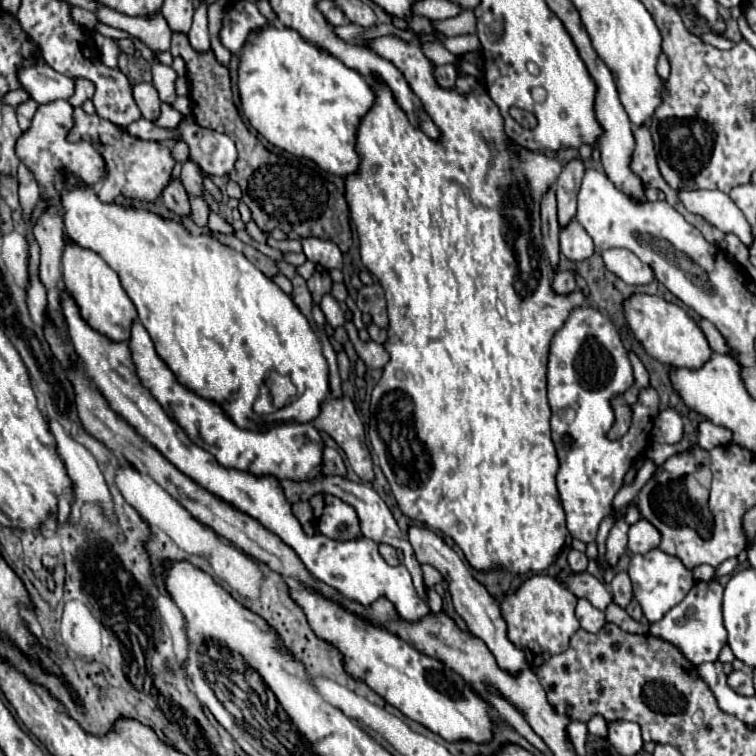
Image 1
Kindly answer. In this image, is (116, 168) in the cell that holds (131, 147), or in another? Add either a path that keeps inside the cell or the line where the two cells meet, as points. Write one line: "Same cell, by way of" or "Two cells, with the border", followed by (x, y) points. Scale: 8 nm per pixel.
Same cell, by way of (126, 162)

